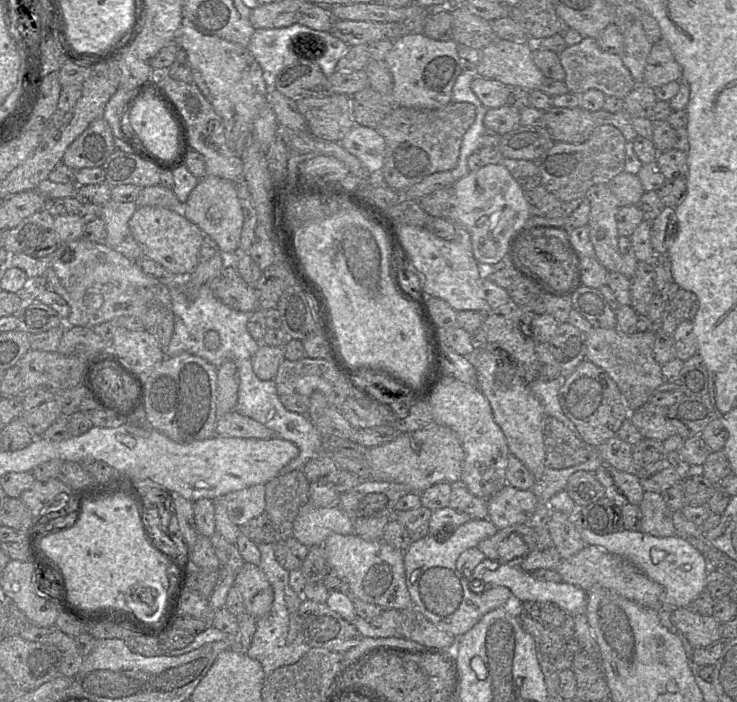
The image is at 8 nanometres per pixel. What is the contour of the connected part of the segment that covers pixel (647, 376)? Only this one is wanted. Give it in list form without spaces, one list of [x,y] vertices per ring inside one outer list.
[[[593,327],[586,335],[586,360],[589,360],[597,367],[605,371],[609,377],[617,384],[621,393],[624,395],[629,410],[631,412],[641,408],[648,402],[653,392],[658,389],[665,381],[662,374],[662,365],[654,358],[655,333],[637,332],[627,335],[615,328]]]

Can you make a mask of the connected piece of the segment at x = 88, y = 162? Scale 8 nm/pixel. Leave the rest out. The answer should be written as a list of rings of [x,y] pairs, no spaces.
[[[102,117],[97,118],[70,144],[61,163],[75,171],[101,167],[116,149],[109,124]]]

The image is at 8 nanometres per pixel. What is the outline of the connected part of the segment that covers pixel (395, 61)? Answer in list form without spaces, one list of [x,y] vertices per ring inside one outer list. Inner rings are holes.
[[[423,33],[405,35],[394,40],[384,62],[393,77],[391,101],[394,106],[438,109],[452,102],[452,90],[461,73],[458,44],[453,39],[439,41]]]

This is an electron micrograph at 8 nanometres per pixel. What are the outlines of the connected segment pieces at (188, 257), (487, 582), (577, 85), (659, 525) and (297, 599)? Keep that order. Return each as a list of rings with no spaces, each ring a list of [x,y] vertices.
[[[139,206],[129,220],[129,228],[142,247],[144,256],[177,276],[188,276],[199,264],[199,251],[204,234],[184,216],[181,208]]]
[[[499,563],[494,571],[484,570],[481,572],[480,579],[487,590],[494,586],[507,587],[512,595],[513,600],[520,604],[525,602],[552,602],[565,610],[569,615],[585,615],[587,605],[587,591],[566,583],[540,581],[532,573],[522,570],[519,566],[510,566],[505,563]]]
[[[584,37],[578,44],[566,47],[563,52],[559,53],[559,57],[565,70],[564,83],[572,94],[582,95],[589,90],[596,89],[606,96],[625,99],[637,86],[621,56],[602,50],[595,38]]]
[[[645,491],[639,504],[642,513],[641,531],[656,537],[676,536],[671,511],[661,493]]]
[[[274,543],[257,544],[260,552],[259,567],[273,590],[273,602],[270,611],[256,620],[256,628],[246,655],[258,661],[265,677],[275,669],[296,663],[310,648],[301,631],[301,618],[298,609],[302,599],[289,585],[289,571],[283,568],[275,558]]]

